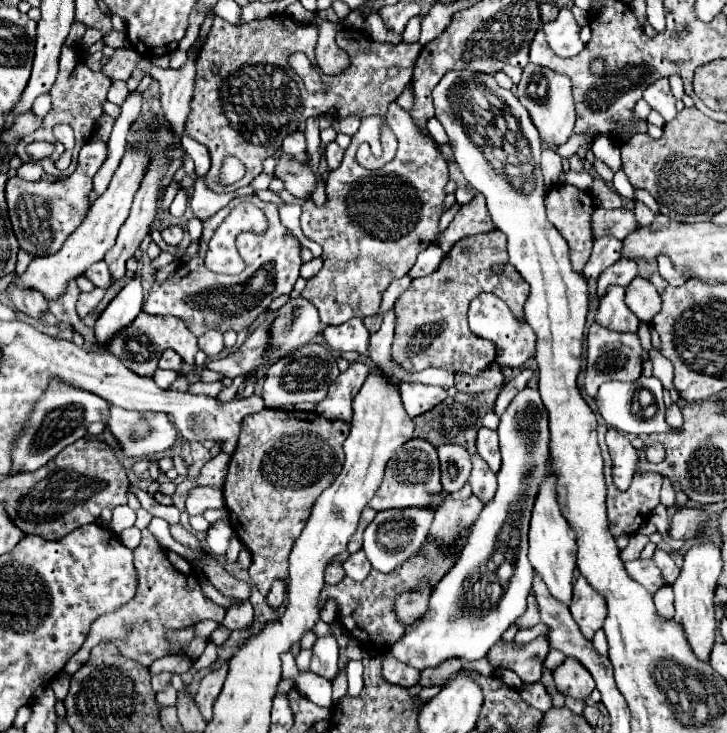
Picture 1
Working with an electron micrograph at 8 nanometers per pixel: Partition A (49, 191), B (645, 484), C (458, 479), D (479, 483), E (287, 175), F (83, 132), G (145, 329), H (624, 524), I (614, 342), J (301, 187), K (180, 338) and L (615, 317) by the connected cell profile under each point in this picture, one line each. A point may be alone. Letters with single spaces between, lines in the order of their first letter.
A
B H
C
D
E J
F
G K
I
L

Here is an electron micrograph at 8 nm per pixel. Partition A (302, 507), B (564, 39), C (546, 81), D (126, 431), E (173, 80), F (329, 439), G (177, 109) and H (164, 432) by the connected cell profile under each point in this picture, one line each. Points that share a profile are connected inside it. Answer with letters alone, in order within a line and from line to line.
A F
B
C
D H
E G

